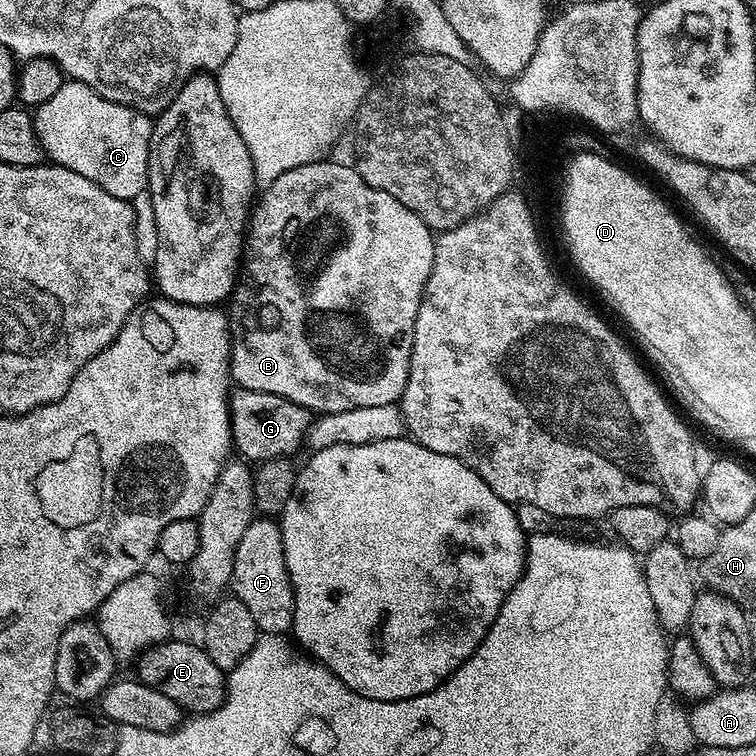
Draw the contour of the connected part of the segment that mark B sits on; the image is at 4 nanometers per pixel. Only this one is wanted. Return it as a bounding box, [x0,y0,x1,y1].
[226,158,435,414]

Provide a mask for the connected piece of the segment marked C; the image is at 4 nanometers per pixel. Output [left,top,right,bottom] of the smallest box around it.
[32,79,153,201]

